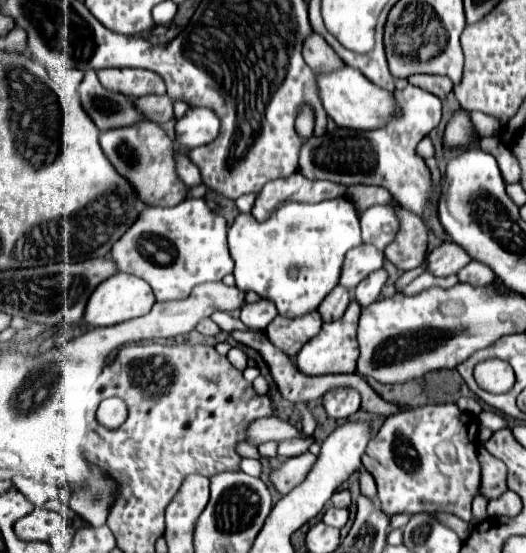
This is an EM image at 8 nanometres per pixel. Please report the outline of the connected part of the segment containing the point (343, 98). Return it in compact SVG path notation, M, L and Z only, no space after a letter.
M344 65L338 71L316 73L316 85L326 113L336 121L338 127L356 129L356 131L378 129L390 121L390 115L394 113L394 107L396 107L396 99L392 93L376 87L362 73L358 73L358 69L348 65Z

